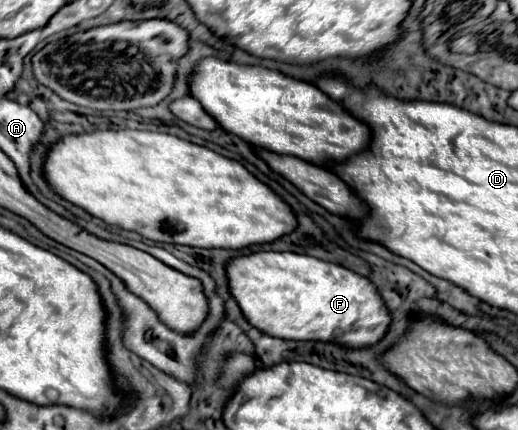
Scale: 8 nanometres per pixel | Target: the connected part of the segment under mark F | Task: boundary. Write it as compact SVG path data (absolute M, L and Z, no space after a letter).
M260 251L248 257L236 257L236 261L228 265L228 281L232 281L232 295L236 297L248 323L278 339L322 341L344 345L346 349L364 349L376 345L388 333L392 323L390 309L368 277L310 255Z

